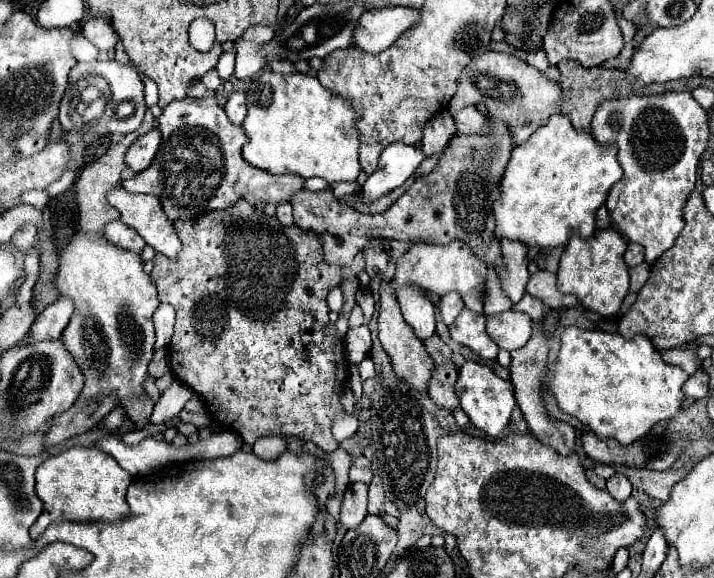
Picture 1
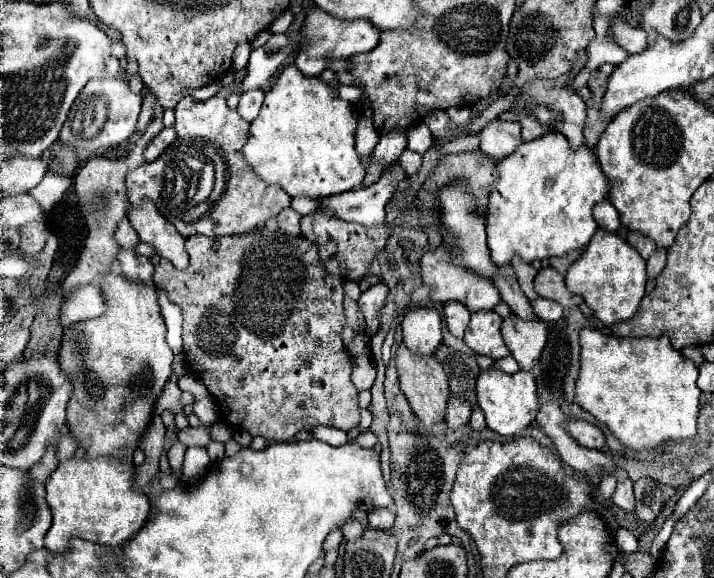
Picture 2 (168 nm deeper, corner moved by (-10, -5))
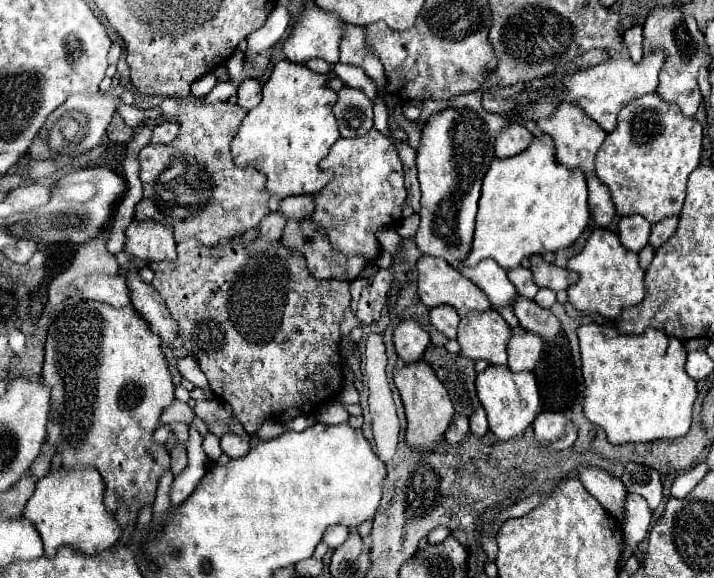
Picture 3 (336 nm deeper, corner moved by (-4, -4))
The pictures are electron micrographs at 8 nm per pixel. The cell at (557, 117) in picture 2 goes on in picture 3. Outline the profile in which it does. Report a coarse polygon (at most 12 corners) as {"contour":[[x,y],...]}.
{"contour":[[564,103],[538,129],[554,139],[562,165],[594,173],[606,131]]}

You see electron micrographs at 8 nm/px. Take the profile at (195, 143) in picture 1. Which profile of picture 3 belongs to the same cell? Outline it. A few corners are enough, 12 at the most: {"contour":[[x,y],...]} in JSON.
{"contour":[[234,103],[158,105],[180,133],[140,155],[136,219],[206,247],[270,213],[236,167]]}

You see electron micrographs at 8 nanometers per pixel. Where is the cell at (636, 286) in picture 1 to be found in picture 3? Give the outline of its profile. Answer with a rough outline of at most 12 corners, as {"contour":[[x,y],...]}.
{"contour":[[678,215],[654,223],[650,245],[658,249],[676,231]]}

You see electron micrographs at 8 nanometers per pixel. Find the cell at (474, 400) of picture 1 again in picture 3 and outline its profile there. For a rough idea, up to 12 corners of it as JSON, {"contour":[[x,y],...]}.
{"contour":[[490,365],[476,391],[490,431],[522,435],[538,415],[532,373]]}

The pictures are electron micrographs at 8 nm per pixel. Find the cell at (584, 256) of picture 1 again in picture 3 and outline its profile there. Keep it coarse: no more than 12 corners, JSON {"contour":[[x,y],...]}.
{"contour":[[594,227],[568,301],[616,319],[646,295],[638,253]]}

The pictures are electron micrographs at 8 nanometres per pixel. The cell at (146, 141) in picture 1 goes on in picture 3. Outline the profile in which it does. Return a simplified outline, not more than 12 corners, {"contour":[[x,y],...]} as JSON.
{"contour":[[176,121],[154,127],[150,143],[170,143],[178,135]]}

